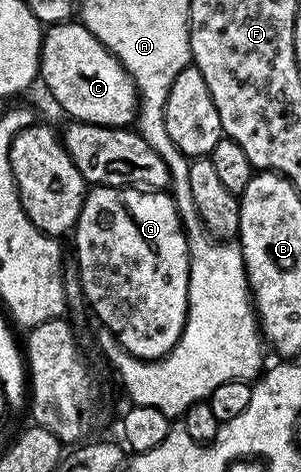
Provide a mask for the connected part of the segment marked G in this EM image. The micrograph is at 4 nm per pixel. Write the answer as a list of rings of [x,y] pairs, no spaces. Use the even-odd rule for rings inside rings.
[[[110,186],[92,187],[85,195],[85,203],[81,209],[81,215],[75,227],[77,234],[77,259],[75,265],[81,276],[81,291],[85,293],[88,309],[93,309],[95,317],[101,321],[104,329],[110,330],[127,348],[131,356],[141,358],[144,362],[154,362],[175,348],[179,336],[185,327],[185,321],[189,315],[189,245],[181,228],[181,218],[177,214],[177,206],[172,197],[165,192],[139,192],[138,190],[116,190]]]

